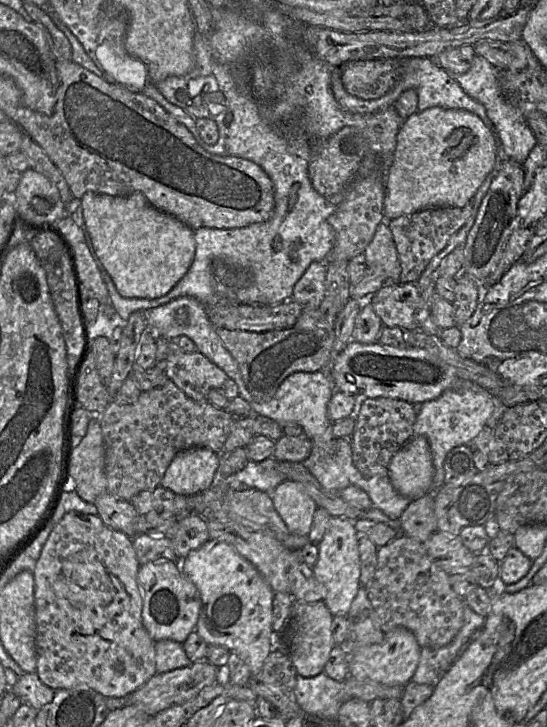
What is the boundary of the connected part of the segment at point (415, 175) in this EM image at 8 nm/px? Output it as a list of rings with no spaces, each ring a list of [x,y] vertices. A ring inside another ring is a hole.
[[[431,107],[402,121],[392,164],[385,177],[383,213],[390,221],[421,210],[463,207],[497,164],[499,143],[492,129],[464,109]]]

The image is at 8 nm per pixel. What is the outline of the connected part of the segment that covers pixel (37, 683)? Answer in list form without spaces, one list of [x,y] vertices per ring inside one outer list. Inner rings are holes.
[[[36,672],[25,673],[18,677],[18,681],[12,687],[7,688],[8,691],[36,710],[50,705],[55,695],[55,690],[45,685]]]

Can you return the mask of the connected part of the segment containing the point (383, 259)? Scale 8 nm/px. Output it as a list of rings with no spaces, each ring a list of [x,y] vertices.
[[[385,222],[380,223],[364,253],[367,266],[381,267],[387,277],[385,284],[399,284],[401,266],[392,233]]]

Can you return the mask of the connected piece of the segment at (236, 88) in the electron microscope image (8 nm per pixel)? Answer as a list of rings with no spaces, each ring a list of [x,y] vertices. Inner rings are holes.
[[[201,33],[194,35],[193,42],[194,63],[192,69],[185,75],[169,76],[157,84],[159,91],[172,104],[180,107],[195,119],[209,118],[216,122],[219,129],[219,139],[214,145],[201,142],[203,148],[211,154],[220,156],[235,156],[250,160],[261,167],[271,179],[274,186],[274,210],[269,220],[250,224],[240,228],[205,228],[194,230],[195,256],[184,277],[164,296],[155,299],[125,298],[118,292],[112,278],[105,270],[98,258],[94,247],[90,250],[101,276],[106,284],[110,306],[124,321],[128,322],[130,315],[135,311],[144,311],[164,305],[178,297],[191,296],[204,306],[216,304],[218,296],[212,286],[212,264],[221,262],[241,268],[249,268],[252,278],[246,287],[239,291],[244,305],[275,305],[289,301],[296,282],[302,277],[308,266],[314,261],[325,262],[331,252],[335,232],[328,223],[328,217],[337,206],[346,198],[349,185],[337,194],[324,197],[312,186],[308,175],[309,145],[293,145],[290,140],[274,128],[261,115],[260,110],[250,94],[249,73],[245,71],[250,61],[245,60],[239,64],[220,64],[212,55],[210,40]],[[273,243],[280,243],[280,250],[273,249]]]

